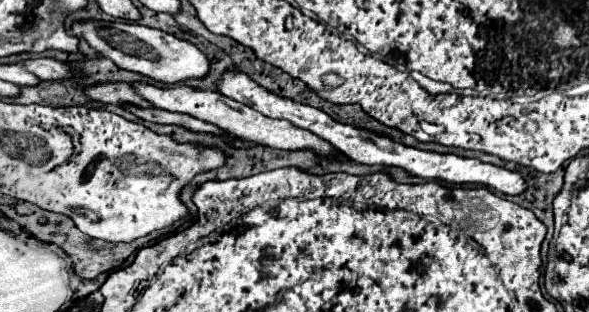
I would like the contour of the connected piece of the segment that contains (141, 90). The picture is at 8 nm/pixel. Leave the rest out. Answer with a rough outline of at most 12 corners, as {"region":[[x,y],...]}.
{"region":[[186,83],[130,87],[148,103],[274,149],[332,145],[288,121]]}

